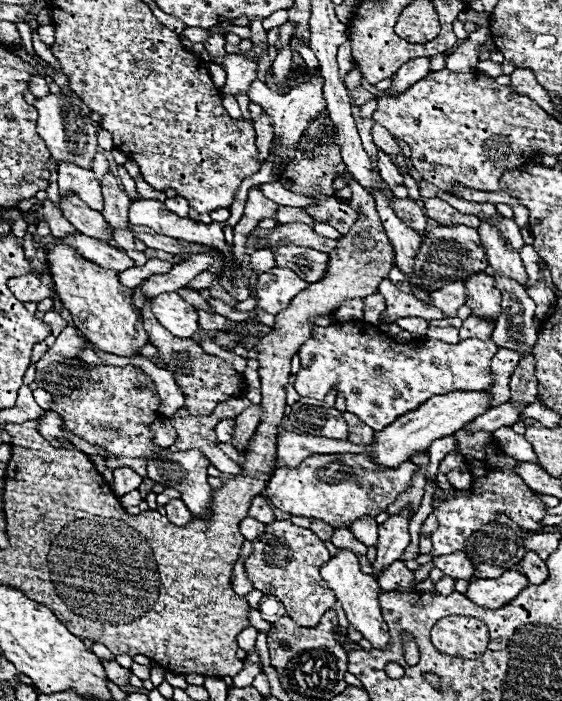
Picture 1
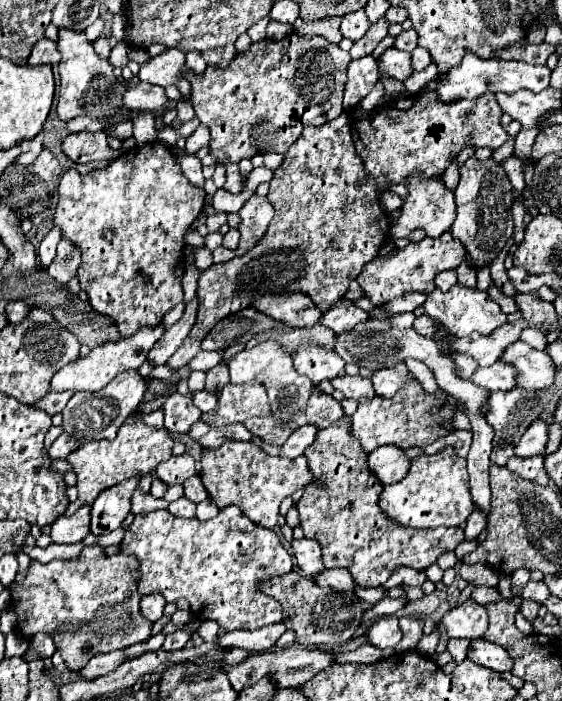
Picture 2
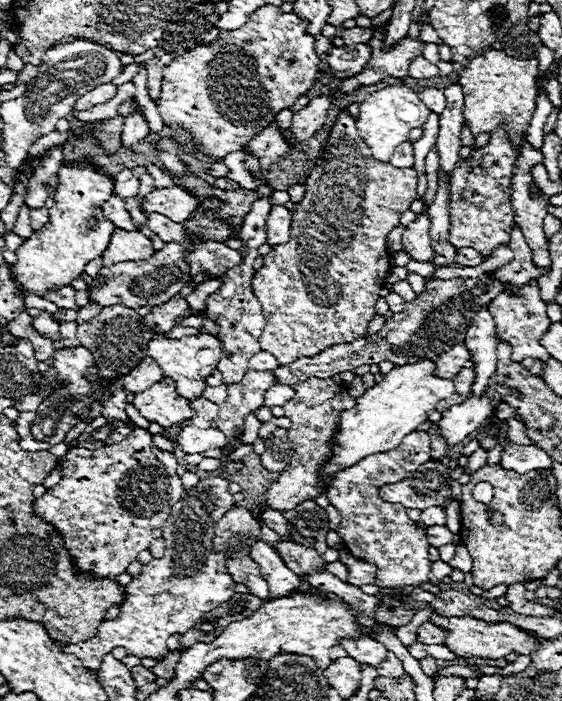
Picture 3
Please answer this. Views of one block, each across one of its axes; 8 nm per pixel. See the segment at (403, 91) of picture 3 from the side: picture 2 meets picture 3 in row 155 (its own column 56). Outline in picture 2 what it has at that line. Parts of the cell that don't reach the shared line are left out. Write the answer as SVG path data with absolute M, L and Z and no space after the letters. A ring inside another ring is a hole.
M154 326L154 328L140 328L134 336L118 340L118 342L108 342L102 346L96 346L90 350L90 354L86 358L78 358L66 366L62 366L62 370L58 370L50 382L50 392L98 392L102 390L108 382L112 382L120 372L130 370L130 368L140 368L140 364L146 360L150 348L162 338L162 326Z

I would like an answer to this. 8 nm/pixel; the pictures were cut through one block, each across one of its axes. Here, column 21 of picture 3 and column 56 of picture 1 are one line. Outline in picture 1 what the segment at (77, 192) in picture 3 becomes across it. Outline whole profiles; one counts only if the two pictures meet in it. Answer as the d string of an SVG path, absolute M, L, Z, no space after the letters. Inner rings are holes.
M58 244L54 250L50 250L46 260L50 264L48 270L64 308L72 314L74 326L88 342L92 342L102 352L116 356L134 356L142 346L150 344L148 334L142 326L142 314L132 304L134 290L118 282L118 272L92 264L66 244Z

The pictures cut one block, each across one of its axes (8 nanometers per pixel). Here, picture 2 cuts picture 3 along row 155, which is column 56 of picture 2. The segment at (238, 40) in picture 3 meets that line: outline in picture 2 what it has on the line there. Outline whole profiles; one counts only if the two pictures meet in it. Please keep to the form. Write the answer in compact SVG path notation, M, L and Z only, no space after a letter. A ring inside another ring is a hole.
M150 142L124 152L106 168L96 168L88 174L68 170L58 186L58 206L54 226L62 230L62 238L74 242L82 252L82 264L76 278L88 294L92 310L114 320L120 338L128 338L144 326L158 326L162 316L182 302L184 274L184 234L190 224L202 214L206 192L192 186L170 150L164 144Z

